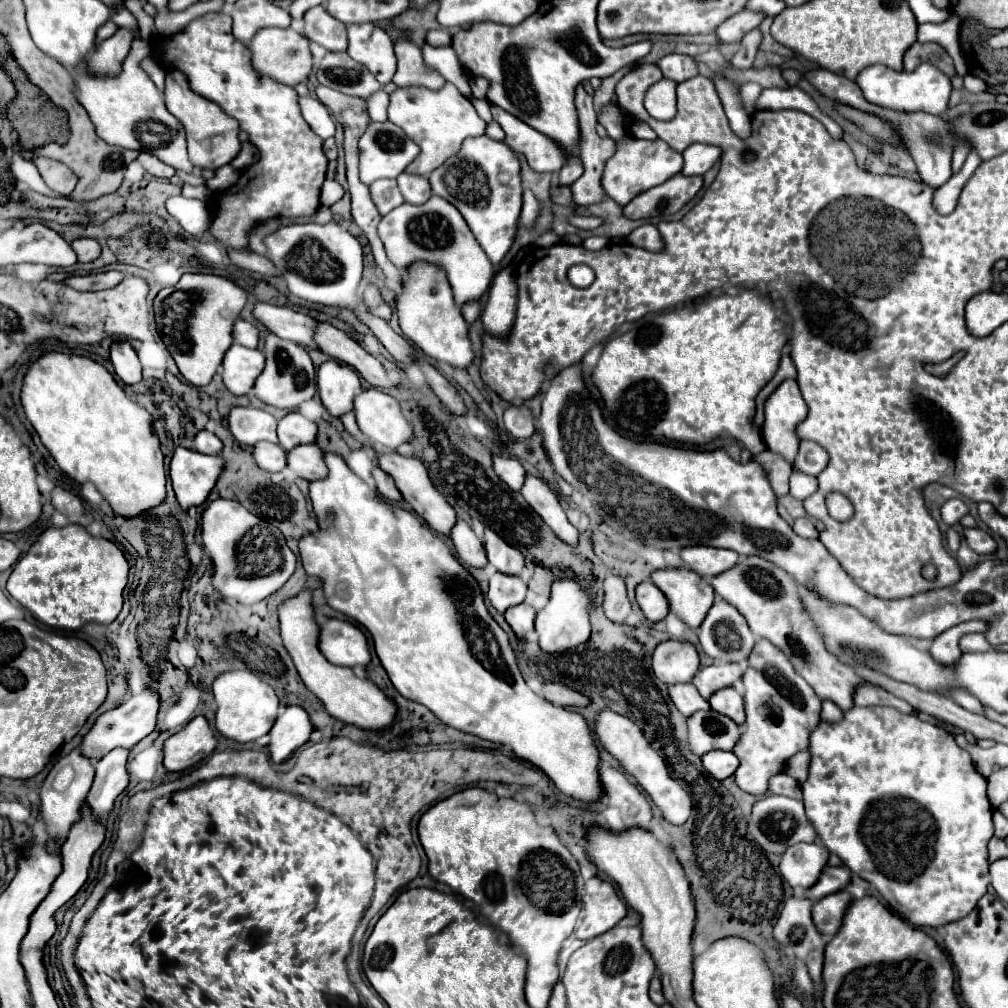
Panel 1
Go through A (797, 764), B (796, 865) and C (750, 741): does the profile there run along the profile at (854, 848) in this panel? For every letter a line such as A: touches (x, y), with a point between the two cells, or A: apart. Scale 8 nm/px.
A: touches (808, 766)
B: touches (825, 846)
C: touches (811, 732)

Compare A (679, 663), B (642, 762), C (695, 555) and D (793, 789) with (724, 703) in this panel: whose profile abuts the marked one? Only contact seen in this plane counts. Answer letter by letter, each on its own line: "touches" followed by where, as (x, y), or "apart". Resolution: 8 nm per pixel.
A: apart
B: apart
C: apart
D: apart

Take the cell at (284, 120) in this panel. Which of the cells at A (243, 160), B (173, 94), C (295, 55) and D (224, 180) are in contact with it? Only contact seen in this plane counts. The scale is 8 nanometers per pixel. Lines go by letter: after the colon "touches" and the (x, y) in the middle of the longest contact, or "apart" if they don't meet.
A: touches (257, 155)
B: touches (205, 97)
C: touches (263, 74)
D: touches (230, 185)

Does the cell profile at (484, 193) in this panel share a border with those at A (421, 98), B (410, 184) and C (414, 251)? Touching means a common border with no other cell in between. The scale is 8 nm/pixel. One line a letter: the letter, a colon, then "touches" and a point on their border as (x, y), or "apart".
A: touches (457, 152)
B: touches (430, 186)
C: touches (468, 226)

